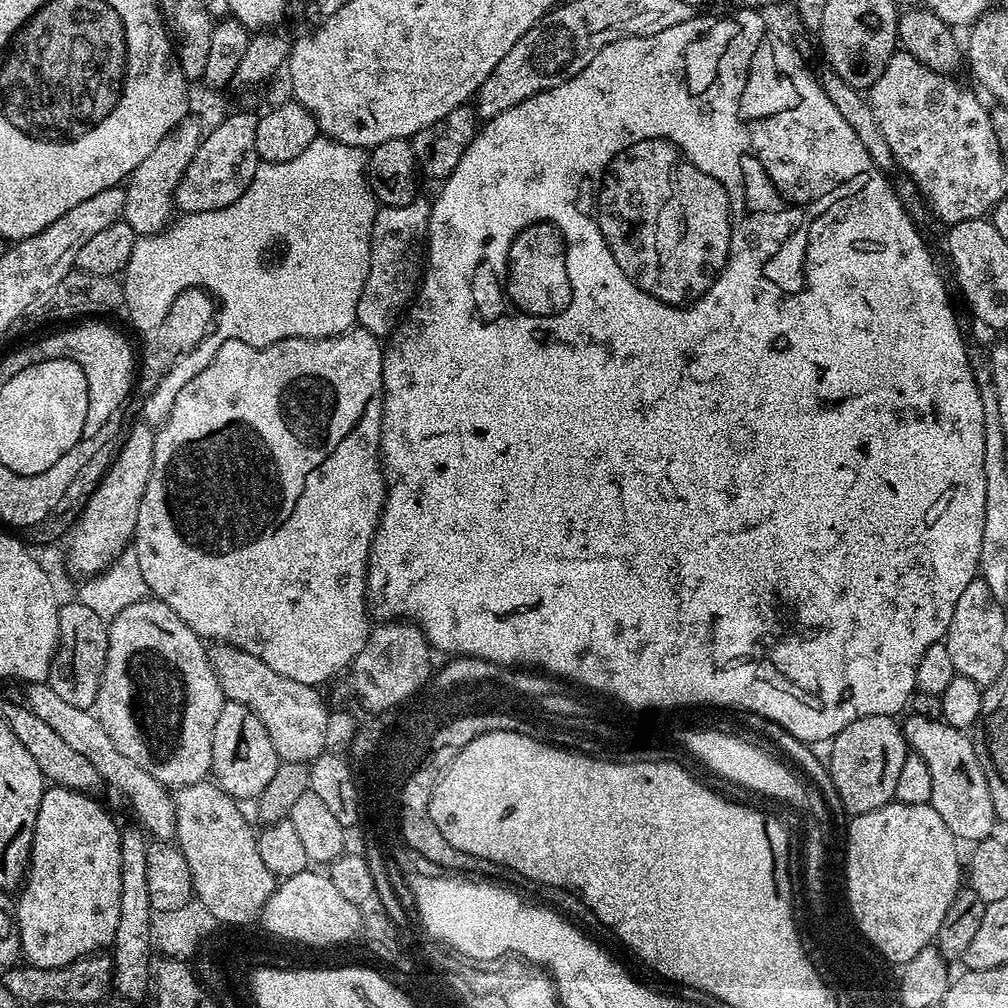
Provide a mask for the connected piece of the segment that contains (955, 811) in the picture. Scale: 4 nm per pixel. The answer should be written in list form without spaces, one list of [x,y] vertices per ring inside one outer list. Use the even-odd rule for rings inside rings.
[[[912,716],[902,724],[902,736],[907,747],[924,760],[929,770],[930,805],[938,818],[942,818],[957,841],[972,840],[977,844],[993,833],[992,824],[996,820],[990,802],[987,775],[983,765],[980,766],[976,761],[971,742],[964,737],[967,735],[959,728],[951,728],[936,720]]]

